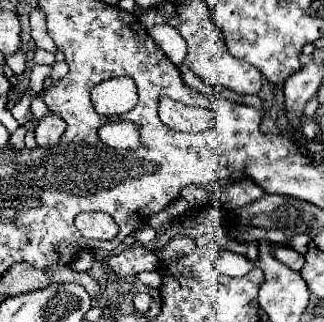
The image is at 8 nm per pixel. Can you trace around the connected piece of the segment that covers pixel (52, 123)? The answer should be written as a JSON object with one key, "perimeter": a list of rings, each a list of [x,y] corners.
{"perimeter":[[[56,114],[40,120],[38,122],[38,128],[34,132],[36,144],[38,146],[44,146],[44,148],[46,146],[52,146],[52,144],[58,144],[60,136],[64,134],[64,128],[66,128],[66,122],[60,116],[56,116]]]}

